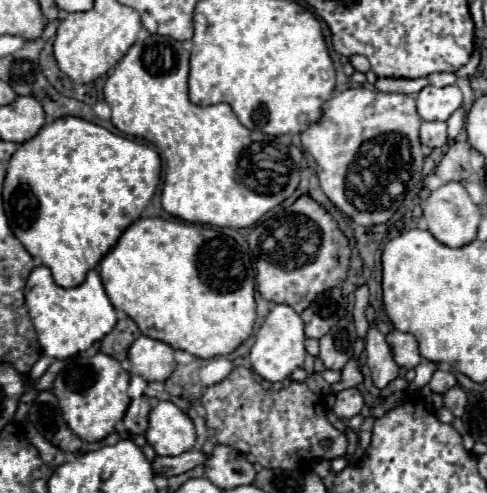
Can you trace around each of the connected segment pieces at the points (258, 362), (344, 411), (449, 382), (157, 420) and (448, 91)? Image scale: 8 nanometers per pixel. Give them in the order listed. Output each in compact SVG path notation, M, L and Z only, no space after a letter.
M276 305L256 335L256 343L250 351L252 369L270 383L284 381L294 369L302 367L302 363L304 363L304 357L306 357L304 339L306 339L304 323L302 323L300 315L290 305Z
M344 389L340 393L336 393L336 405L334 405L334 413L340 419L350 419L354 415L360 413L364 405L364 397L358 389Z
M436 369L434 371L434 375L432 375L432 379L430 379L430 389L434 391L434 393L446 393L450 387L454 387L456 385L456 377L450 373L450 371L440 371L440 369Z
M160 401L150 411L146 439L158 455L180 455L194 447L196 429L192 419L172 401Z
M426 85L418 93L416 103L418 113L424 121L446 121L462 105L462 91L456 85L448 87Z

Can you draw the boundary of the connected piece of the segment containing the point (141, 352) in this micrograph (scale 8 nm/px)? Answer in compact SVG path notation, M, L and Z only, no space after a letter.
M140 335L130 351L128 359L132 363L132 375L140 375L144 381L166 381L176 369L174 349L162 341Z

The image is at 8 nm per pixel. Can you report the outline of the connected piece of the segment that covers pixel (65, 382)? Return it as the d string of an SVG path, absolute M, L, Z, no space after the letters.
M82 353L68 359L68 365L58 373L54 381L52 391L60 401L60 409L68 427L82 441L94 443L110 435L114 431L114 425L124 417L130 405L130 397L126 393L128 383L130 383L130 373L124 371L114 357L106 353L96 353L88 357Z

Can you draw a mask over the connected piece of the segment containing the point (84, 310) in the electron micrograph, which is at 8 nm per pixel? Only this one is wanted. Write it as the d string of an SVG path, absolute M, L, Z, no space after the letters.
M36 267L28 277L24 295L40 349L44 355L54 359L68 359L76 353L90 349L96 341L108 335L118 321L116 309L112 307L96 269L88 271L82 285L64 289L54 283L48 267Z

